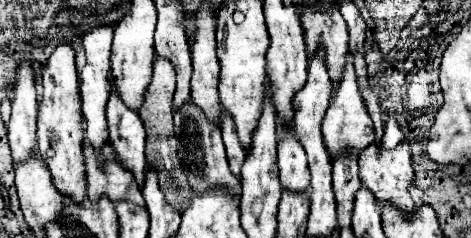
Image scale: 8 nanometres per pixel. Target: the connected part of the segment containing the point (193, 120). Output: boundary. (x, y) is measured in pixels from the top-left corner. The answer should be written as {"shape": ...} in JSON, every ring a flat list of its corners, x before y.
{"shape":[[188,102,174,114,174,136,182,146,178,148,182,170,186,172,188,182,196,192,204,192,204,188,228,188,228,192,236,192,236,196,240,196,240,178,232,176,228,168,220,132,212,122,206,120,204,112,200,112,196,104]]}

